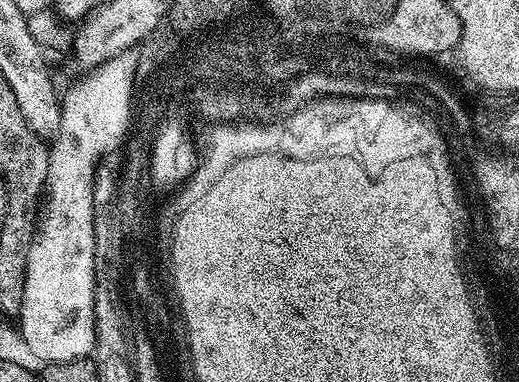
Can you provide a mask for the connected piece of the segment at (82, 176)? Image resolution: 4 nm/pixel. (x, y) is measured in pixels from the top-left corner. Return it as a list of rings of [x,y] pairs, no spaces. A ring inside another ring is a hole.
[[[115,54],[92,67],[61,98],[61,123],[49,151],[44,202],[37,219],[37,235],[27,256],[23,304],[19,311],[21,338],[26,348],[45,364],[89,358],[97,342],[93,169],[108,154],[126,145],[131,130],[133,73],[138,73],[139,66],[129,54]]]

